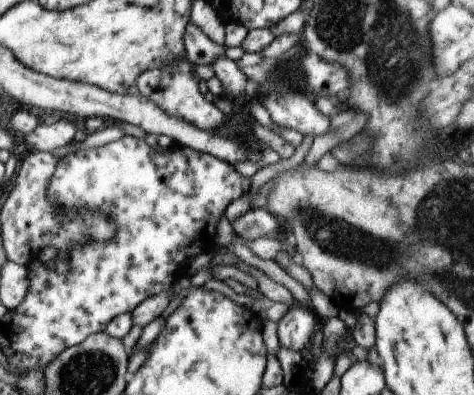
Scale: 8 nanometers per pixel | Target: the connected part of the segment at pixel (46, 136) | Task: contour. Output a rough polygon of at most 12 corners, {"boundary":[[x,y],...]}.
{"boundary":[[64,119],[50,126],[40,121],[23,140],[35,151],[72,143],[77,129]]}

